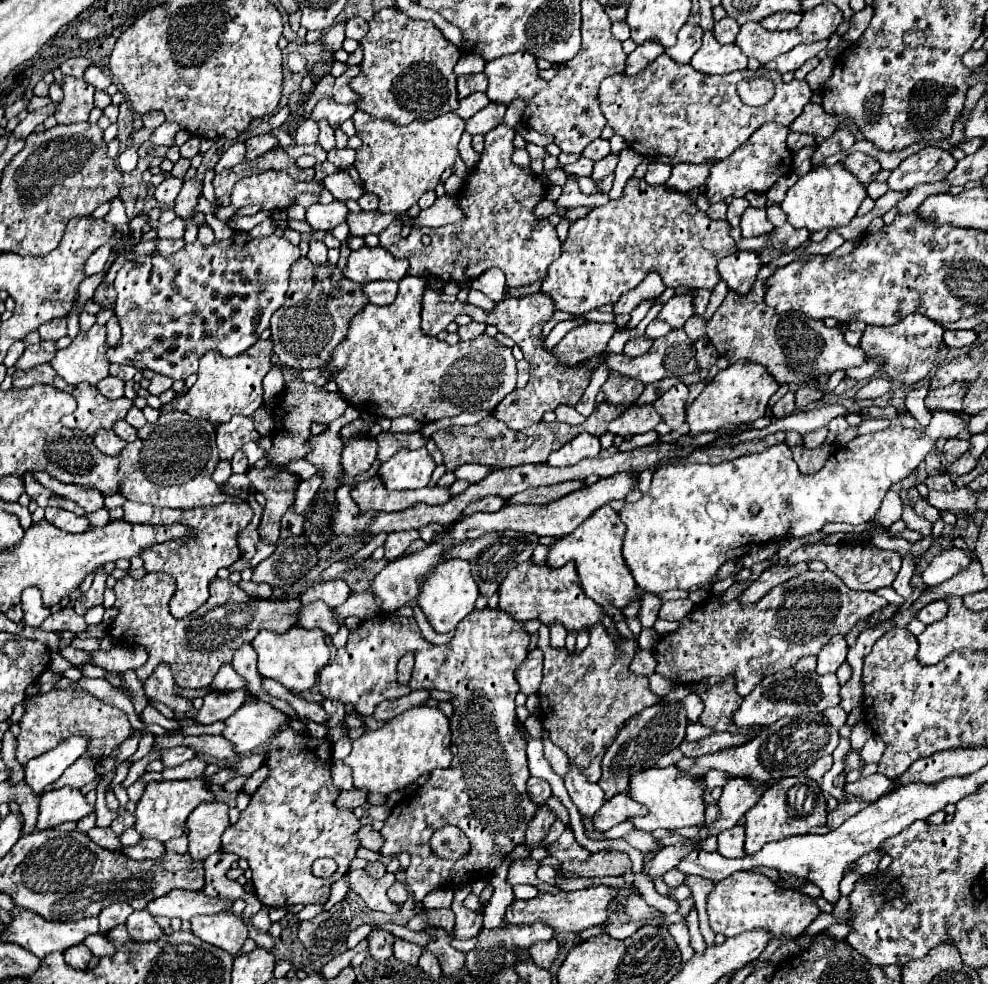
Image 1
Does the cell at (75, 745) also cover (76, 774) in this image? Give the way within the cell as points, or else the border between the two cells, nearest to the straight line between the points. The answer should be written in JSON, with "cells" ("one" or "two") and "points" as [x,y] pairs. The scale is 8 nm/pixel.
{"cells":"two","points":[[39,795],[48,785],[59,780],[60,776],[76,760],[80,759],[80,756],[88,752]]}

